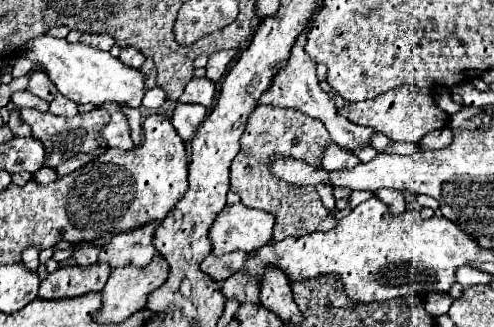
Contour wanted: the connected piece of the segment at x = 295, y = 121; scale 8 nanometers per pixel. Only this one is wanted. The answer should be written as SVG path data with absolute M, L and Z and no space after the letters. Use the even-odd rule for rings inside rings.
M258 107L250 115L250 123L242 135L242 149L234 157L230 167L230 189L242 197L244 205L254 209L264 209L276 217L274 241L284 237L298 237L314 231L330 231L336 227L336 217L324 207L314 187L298 187L270 175L268 167L272 159L292 157L310 163L312 167L322 167L322 151L332 143L326 127L318 119L306 117L300 111L284 107Z

